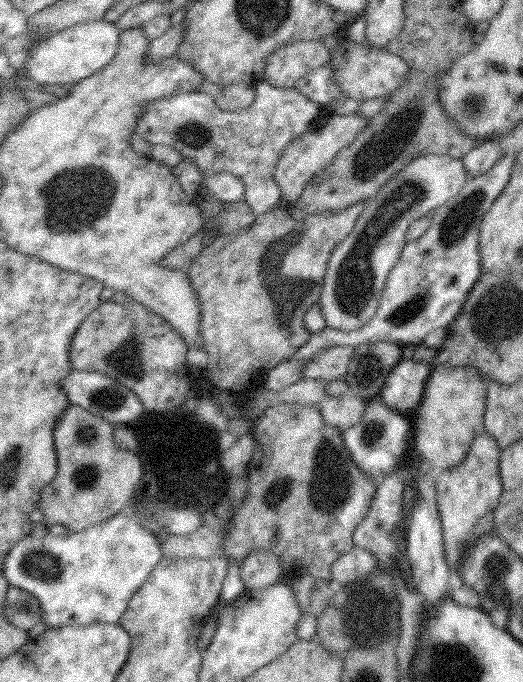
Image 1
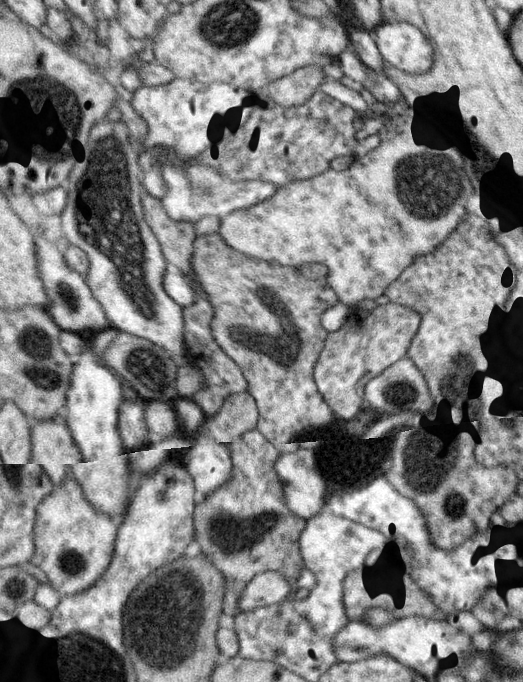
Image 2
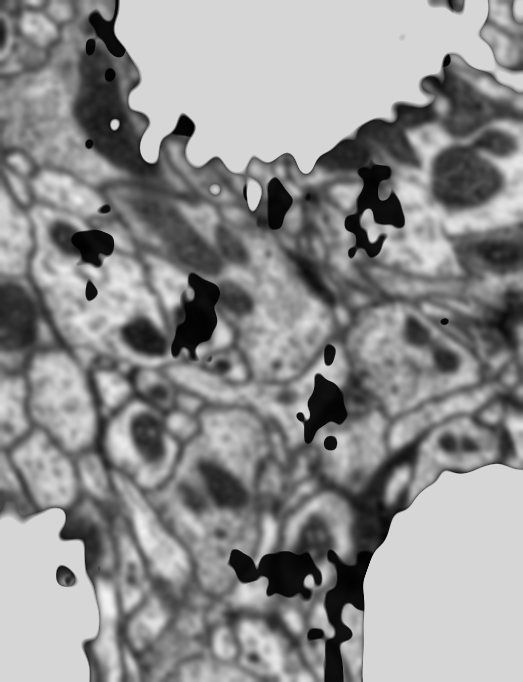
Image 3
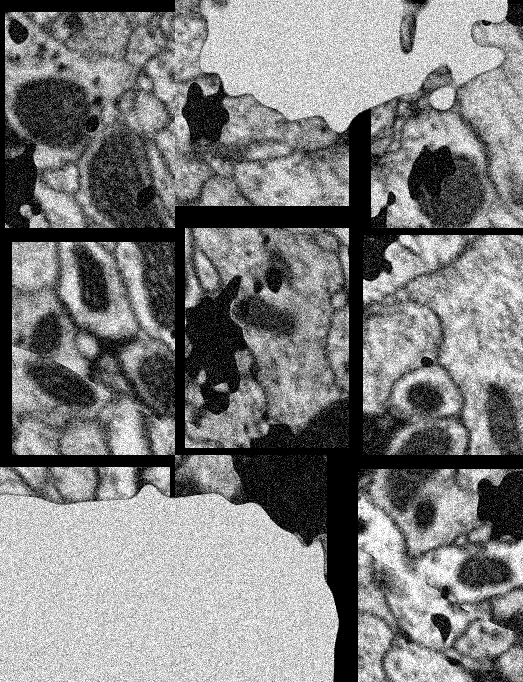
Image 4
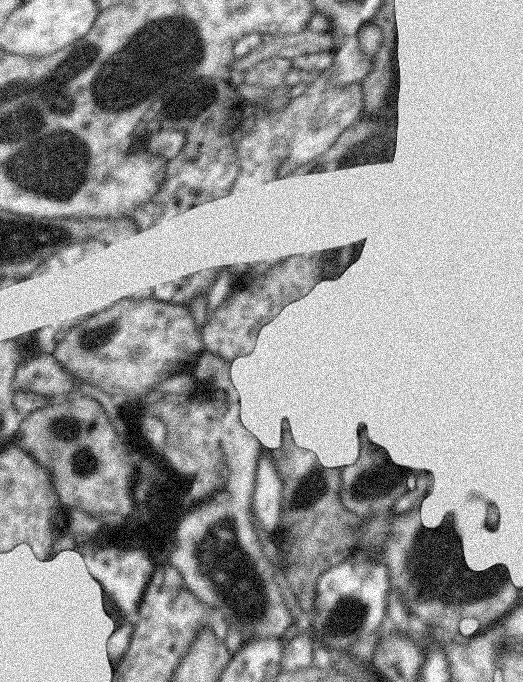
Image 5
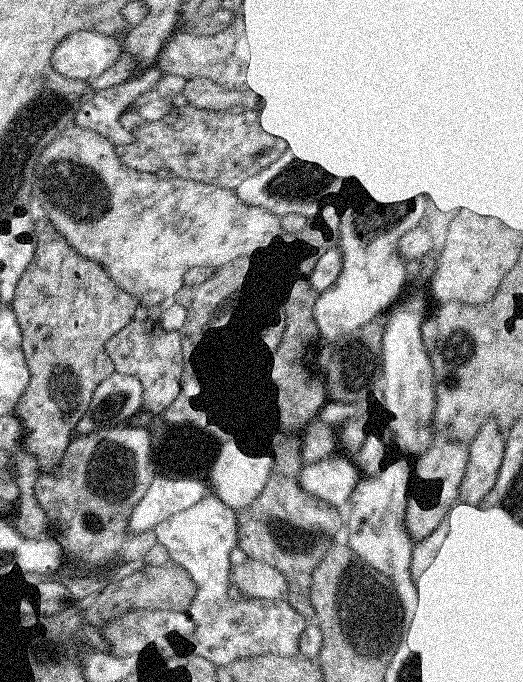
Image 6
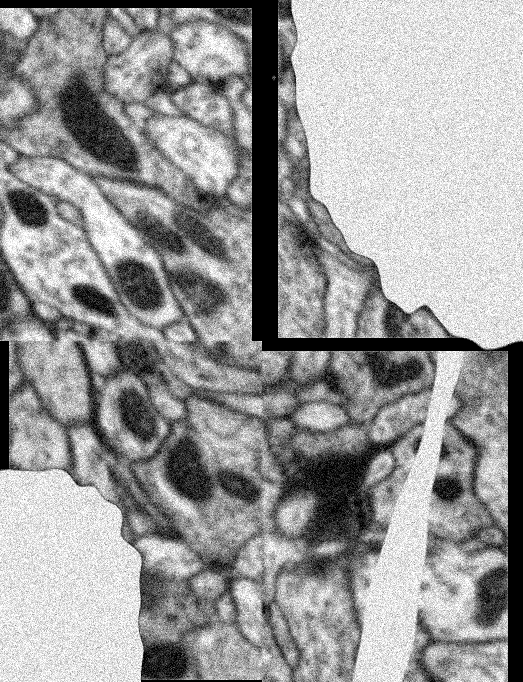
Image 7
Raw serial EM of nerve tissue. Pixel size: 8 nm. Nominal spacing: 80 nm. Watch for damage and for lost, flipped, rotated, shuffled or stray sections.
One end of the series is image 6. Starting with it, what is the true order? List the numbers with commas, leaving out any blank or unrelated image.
6, 2, 4, 1, 7, 3, 5

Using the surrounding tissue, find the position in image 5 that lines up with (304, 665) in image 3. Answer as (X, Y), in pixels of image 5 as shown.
(222, 671)

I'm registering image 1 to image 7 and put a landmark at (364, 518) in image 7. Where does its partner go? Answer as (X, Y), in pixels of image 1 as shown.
(137, 502)

